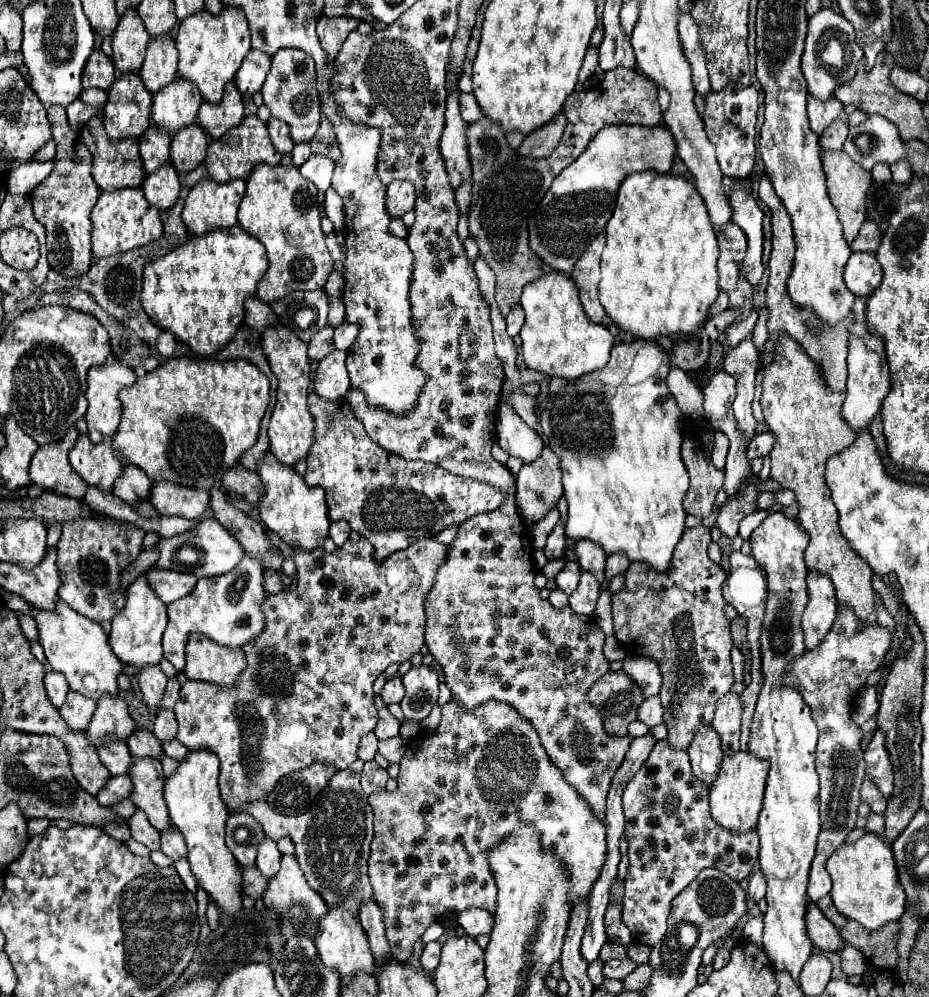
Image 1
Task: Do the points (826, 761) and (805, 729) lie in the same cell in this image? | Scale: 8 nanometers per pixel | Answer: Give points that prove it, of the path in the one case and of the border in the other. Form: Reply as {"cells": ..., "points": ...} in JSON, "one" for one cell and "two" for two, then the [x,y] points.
{"cells":"two","points":[[783,680],[785,685],[793,686],[801,692],[806,704],[810,707],[813,719],[818,727],[816,770],[820,785],[820,816]]}

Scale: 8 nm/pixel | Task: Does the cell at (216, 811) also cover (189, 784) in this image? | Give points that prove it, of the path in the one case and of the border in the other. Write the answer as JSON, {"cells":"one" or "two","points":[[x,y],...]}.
{"cells":"one","points":[[215,813],[194,809]]}

